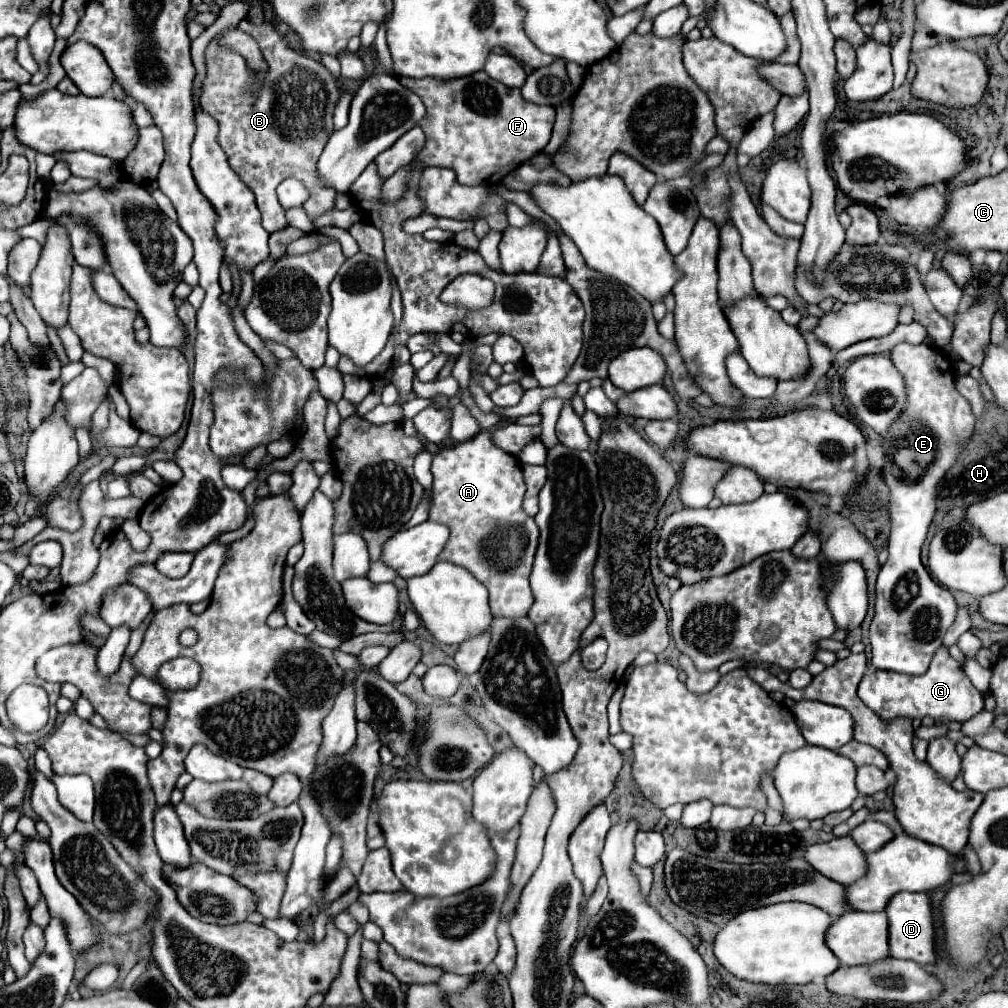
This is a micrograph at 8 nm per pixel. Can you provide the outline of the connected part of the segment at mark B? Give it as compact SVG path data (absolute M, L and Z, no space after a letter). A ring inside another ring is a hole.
M242 19L236 29L246 31L252 39L256 39L268 63L264 87L258 91L258 95L250 93L248 87L254 75L250 75L252 71L248 71L244 57L236 51L220 47L218 43L210 43L206 47L208 71L202 85L200 105L220 123L218 143L228 155L228 163L234 173L256 195L264 229L274 233L286 225L284 209L276 197L276 187L288 177L302 181L310 191L310 199L304 205L310 219L336 209L336 193L320 185L316 179L316 161L334 131L332 111L340 99L340 83L320 61L302 51L290 49L286 39L274 29L272 23L264 21L260 27L256 27Z

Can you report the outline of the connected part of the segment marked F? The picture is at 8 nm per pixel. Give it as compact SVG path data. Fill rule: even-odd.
M484 71L462 79L448 79L446 83L438 83L436 79L398 79L426 105L426 115L418 123L424 129L426 143L414 161L384 181L380 197L386 203L394 203L406 193L414 167L448 167L456 173L458 183L494 187L550 141L556 109L522 99L520 89L504 87Z

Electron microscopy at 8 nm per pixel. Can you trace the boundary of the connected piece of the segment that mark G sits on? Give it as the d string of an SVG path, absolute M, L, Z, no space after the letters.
M944 645L936 651L924 675L914 677L914 675L898 675L894 671L868 671L858 685L858 697L884 721L892 721L896 717L908 717L908 719L932 717L934 721L950 719L964 723L966 719L978 715L984 709L984 695L970 683L960 663L950 657Z

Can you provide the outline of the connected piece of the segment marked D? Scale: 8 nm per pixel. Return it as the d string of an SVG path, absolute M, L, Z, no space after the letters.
M898 893L890 899L888 907L890 921L890 953L896 959L910 959L920 965L928 965L936 961L936 929L934 929L934 913L932 899L928 893Z

